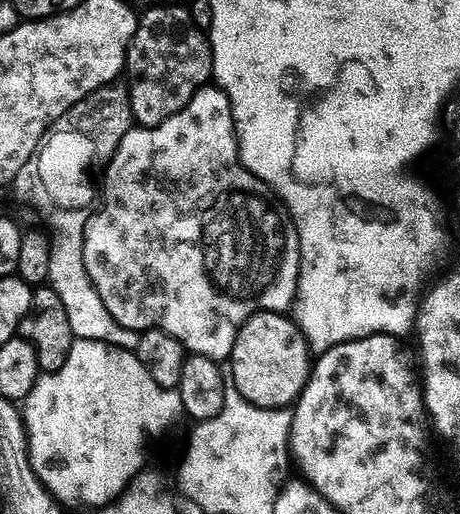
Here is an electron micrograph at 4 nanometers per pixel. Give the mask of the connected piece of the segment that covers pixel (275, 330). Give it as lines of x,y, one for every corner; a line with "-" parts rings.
257,311
244,321
238,331
230,355
228,376
232,387
240,390
240,394
249,404
261,408
285,409
297,401
306,383
310,381
312,349
306,335
299,330
297,323
288,317
289,315
281,312

